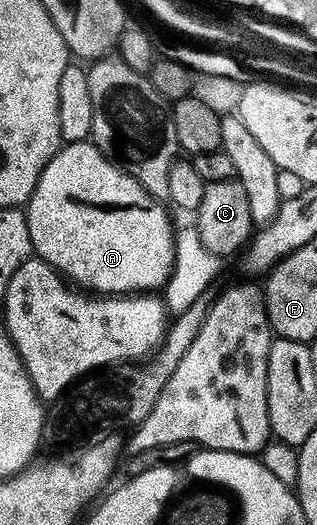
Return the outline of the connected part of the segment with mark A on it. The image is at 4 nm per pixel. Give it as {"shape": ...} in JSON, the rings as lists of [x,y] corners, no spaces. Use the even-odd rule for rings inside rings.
{"shape":[[[91,141],[61,145],[50,164],[42,168],[42,176],[38,176],[38,184],[26,203],[35,257],[48,262],[69,283],[97,296],[159,291],[166,286],[175,264],[174,222],[160,206],[134,176],[110,161]]]}

